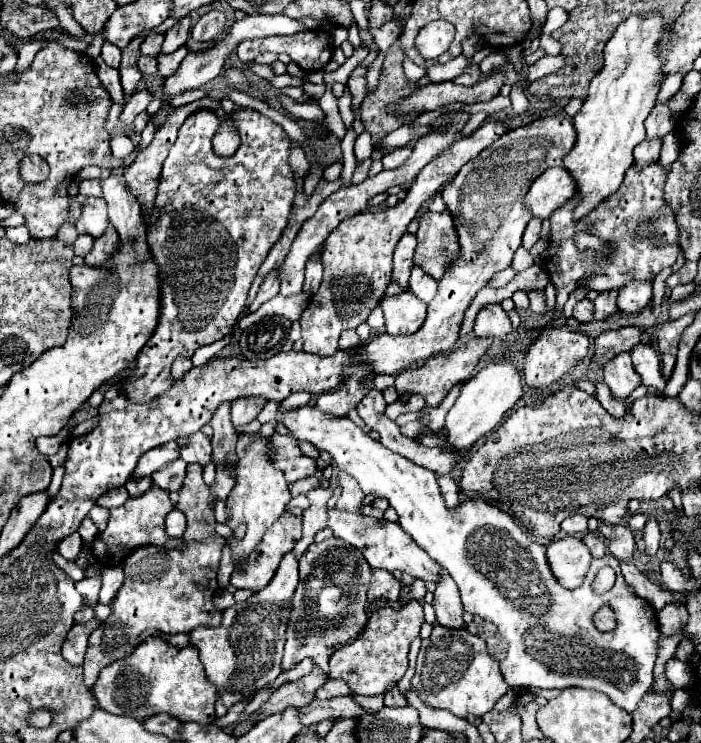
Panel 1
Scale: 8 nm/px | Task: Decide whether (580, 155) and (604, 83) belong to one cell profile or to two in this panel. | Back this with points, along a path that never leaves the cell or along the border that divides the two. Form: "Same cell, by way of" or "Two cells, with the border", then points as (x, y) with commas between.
Same cell, by way of (590, 155), (602, 140), (605, 117)

